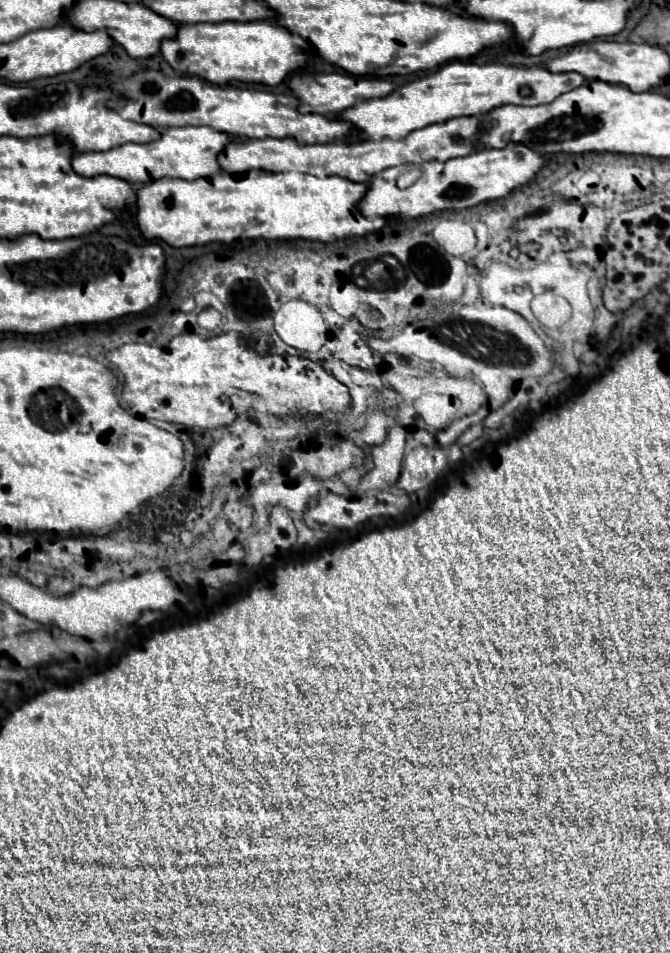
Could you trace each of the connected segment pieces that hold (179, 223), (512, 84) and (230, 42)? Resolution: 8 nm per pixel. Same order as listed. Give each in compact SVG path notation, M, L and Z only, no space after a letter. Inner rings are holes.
M249 171L247 175L217 173L213 179L159 179L137 189L135 221L145 239L163 239L173 247L205 245L205 243L233 243L237 239L309 239L309 241L339 241L347 237L361 237L379 231L389 221L385 217L363 217L359 203L367 193L365 183L355 183L337 175L315 177L307 173L269 173Z
M451 61L437 71L429 73L427 77L415 79L397 87L391 95L381 99L369 99L349 107L347 111L339 113L341 119L355 123L361 129L361 139L405 139L411 131L419 127L427 127L431 123L443 123L463 115L487 115L489 111L501 105L541 105L551 103L561 93L577 89L585 85L587 79L581 73L553 73L545 65L533 67L515 67L503 63L487 63L475 65L465 61ZM527 87L531 95L523 97L519 91Z
M268 20L181 25L175 39L161 43L161 53L179 75L195 75L215 85L243 81L275 87L293 71L309 65L309 45L299 35Z

